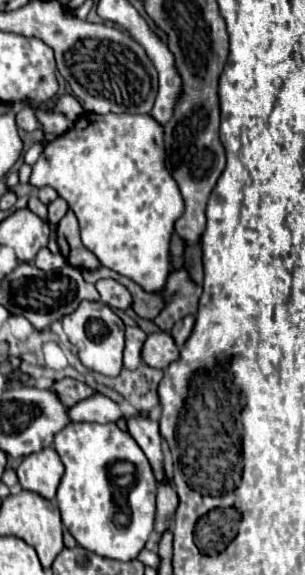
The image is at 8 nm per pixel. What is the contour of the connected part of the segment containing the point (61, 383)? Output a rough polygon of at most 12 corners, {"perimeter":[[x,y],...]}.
{"perimeter":[[73,378],[57,380],[51,392],[69,408],[93,390]]}

